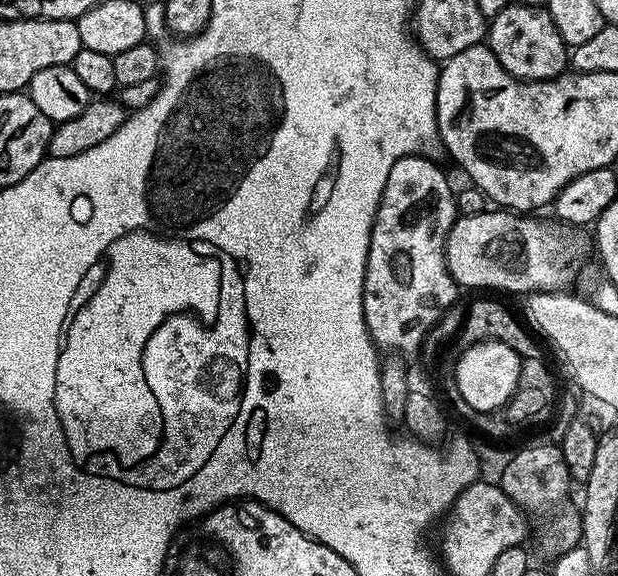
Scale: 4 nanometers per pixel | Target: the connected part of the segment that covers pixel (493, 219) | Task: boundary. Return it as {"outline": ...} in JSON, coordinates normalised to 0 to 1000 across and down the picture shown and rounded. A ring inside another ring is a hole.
{"outline":[[[790,361],[775,372],[738,377],[722,432],[723,470],[733,479],[738,498],[764,497],[775,503],[769,507],[822,503],[838,514],[874,503],[916,505],[927,490],[924,453],[930,448],[930,420],[924,415],[926,401],[896,384],[871,385],[859,377],[866,375],[848,375],[819,361]]]}

